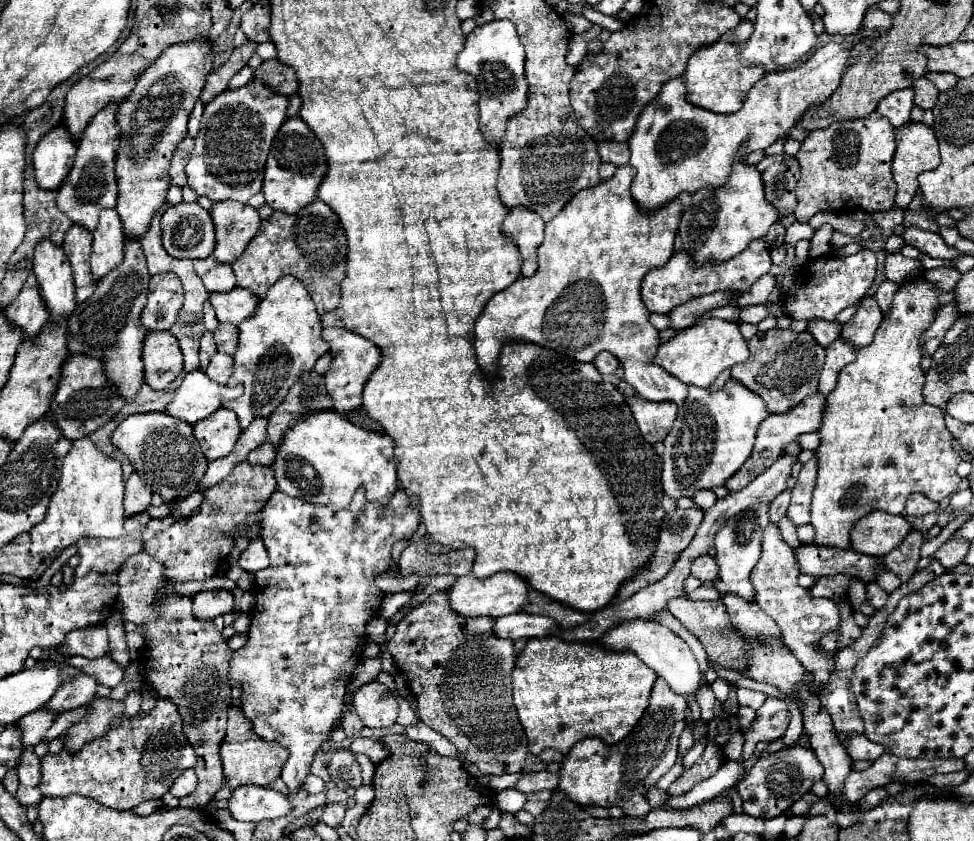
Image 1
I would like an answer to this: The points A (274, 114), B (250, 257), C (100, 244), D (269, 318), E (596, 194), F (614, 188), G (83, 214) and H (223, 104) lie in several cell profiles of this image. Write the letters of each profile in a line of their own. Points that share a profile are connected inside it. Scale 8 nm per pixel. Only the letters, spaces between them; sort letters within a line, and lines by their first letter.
A H
B
C
D
E F
G

